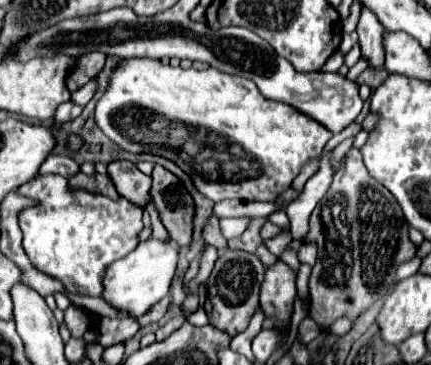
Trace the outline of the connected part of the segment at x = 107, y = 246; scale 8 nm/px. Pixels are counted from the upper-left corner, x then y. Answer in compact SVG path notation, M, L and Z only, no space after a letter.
M37 175L21 185L17 193L27 199L35 199L37 203L19 211L23 249L33 267L59 279L71 295L103 295L103 277L107 267L139 245L143 209L125 197L113 201L101 193L73 189L61 175Z

